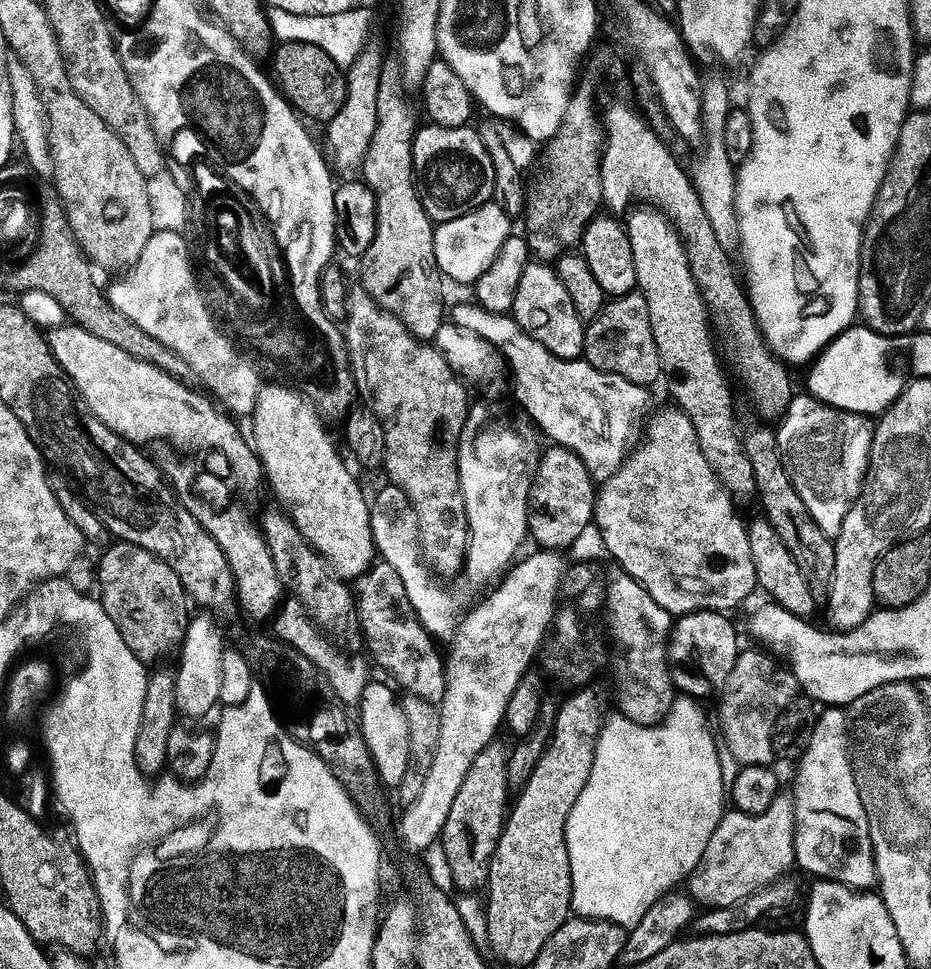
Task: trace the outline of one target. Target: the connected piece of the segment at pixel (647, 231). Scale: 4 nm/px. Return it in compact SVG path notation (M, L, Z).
M643 206L637 212L632 212L626 219L626 227L628 229L628 237L630 238L630 246L634 250L634 266L636 267L636 283L638 290L643 294L647 300L647 305L650 309L650 320L654 331L654 338L658 345L659 358L661 363L661 371L666 379L666 384L668 380L668 388L670 390L671 396L675 399L675 405L690 418L690 422L694 425L694 430L698 440L700 442L700 448L702 448L702 454L706 456L708 464L710 464L715 470L719 480L721 481L723 487L732 495L734 499L742 502L742 500L748 500L750 498L755 499L757 497L757 484L756 476L754 476L754 468L748 458L748 454L744 448L743 437L741 431L738 432L738 424L735 420L736 414L734 412L734 396L728 386L728 380L724 374L722 368L722 358L718 351L718 346L716 343L715 335L713 334L711 327L711 316L708 313L708 307L706 307L704 299L701 298L700 288L697 283L694 282L692 271L690 270L690 264L688 262L688 255L684 249L684 244L680 241L680 235L676 232L674 225L669 222L667 216L660 211L659 208L654 208L651 206Z

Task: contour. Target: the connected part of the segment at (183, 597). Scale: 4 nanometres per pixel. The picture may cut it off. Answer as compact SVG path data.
M116 542L113 545L113 548L100 560L100 593L98 593L100 605L106 610L106 614L110 614L114 626L118 626L118 634L122 634L122 638L126 641L126 646L130 646L130 650L134 650L136 657L146 666L156 666L152 664L158 663L171 650L172 646L176 645L177 647L184 641L192 616L188 612L188 604L190 605L189 597L185 588L182 586L181 579L178 578L178 574L174 573L172 567L166 566L166 562L162 562L162 558L150 554L150 550L142 550L142 546L134 546L133 544L125 544L123 542Z

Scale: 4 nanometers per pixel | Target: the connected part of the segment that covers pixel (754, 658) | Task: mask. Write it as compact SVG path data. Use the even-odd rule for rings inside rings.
M741 651L736 659L734 674L730 674L719 697L719 700L721 699L719 731L722 733L723 743L724 740L728 743L728 752L737 760L737 765L746 768L750 766L767 768L773 763L774 728L780 716L796 704L801 695L800 684L794 678L794 674L789 672L787 667L777 663L771 655L760 652Z

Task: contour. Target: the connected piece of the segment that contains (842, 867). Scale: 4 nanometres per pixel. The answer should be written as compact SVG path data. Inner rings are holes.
M832 706L819 713L819 720L809 748L798 761L796 772L796 863L810 875L820 880L834 880L847 888L872 890L877 887L874 850L870 842L870 826L866 822L866 810L862 798L858 798L858 782L852 769L850 740L846 733L850 728L850 716L843 707Z

